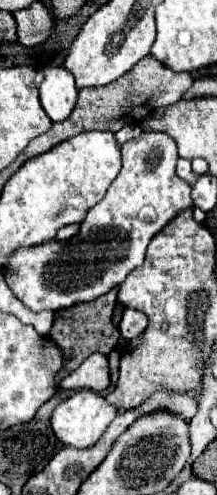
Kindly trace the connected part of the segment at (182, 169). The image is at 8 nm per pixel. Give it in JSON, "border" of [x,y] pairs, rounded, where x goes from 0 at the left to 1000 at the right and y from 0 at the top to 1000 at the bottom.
{"border":[[[843,319],[816,323],[816,356],[825,356],[834,364],[853,364],[862,372],[889,372],[889,368],[908,368],[908,360],[926,360],[917,352],[899,352],[899,347],[880,343],[880,327],[871,327],[871,323],[843,323]]]}

